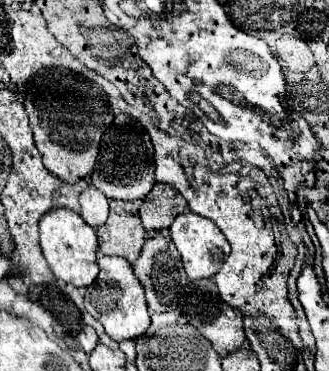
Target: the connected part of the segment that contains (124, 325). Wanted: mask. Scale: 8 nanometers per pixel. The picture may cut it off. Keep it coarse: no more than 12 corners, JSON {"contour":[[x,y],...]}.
{"contour":[[99,256],[85,308],[111,340],[149,328],[143,286],[121,256]]}

